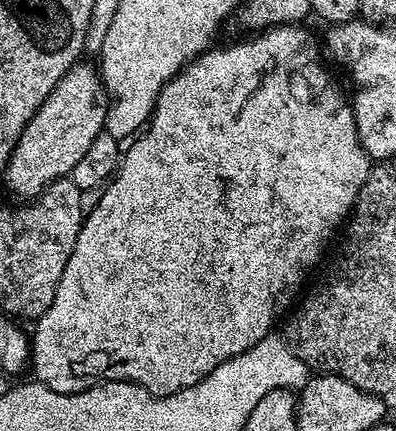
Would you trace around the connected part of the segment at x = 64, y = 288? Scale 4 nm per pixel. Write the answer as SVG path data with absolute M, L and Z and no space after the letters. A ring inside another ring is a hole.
M279 24L239 44L230 44L227 48L211 47L195 56L167 82L164 90L160 90L154 115L149 119L148 134L140 138L132 150L121 154L117 172L101 189L99 204L84 216L80 238L76 238L76 250L72 250L64 274L60 274L60 286L56 286L52 306L48 306L46 313L33 325L29 367L32 372L34 368L33 379L37 383L60 394L72 394L101 384L103 380L129 380L131 384L141 384L155 396L170 396L182 388L196 386L196 382L212 374L220 362L244 354L244 350L256 346L260 338L271 335L273 328L270 327L278 312L285 313L295 303L298 287L307 283L310 268L319 267L318 259L326 243L333 238L334 231L336 236L343 227L372 171L370 155L364 150L356 130L351 101L322 65L319 41L317 44L313 34L302 27L306 26Z

